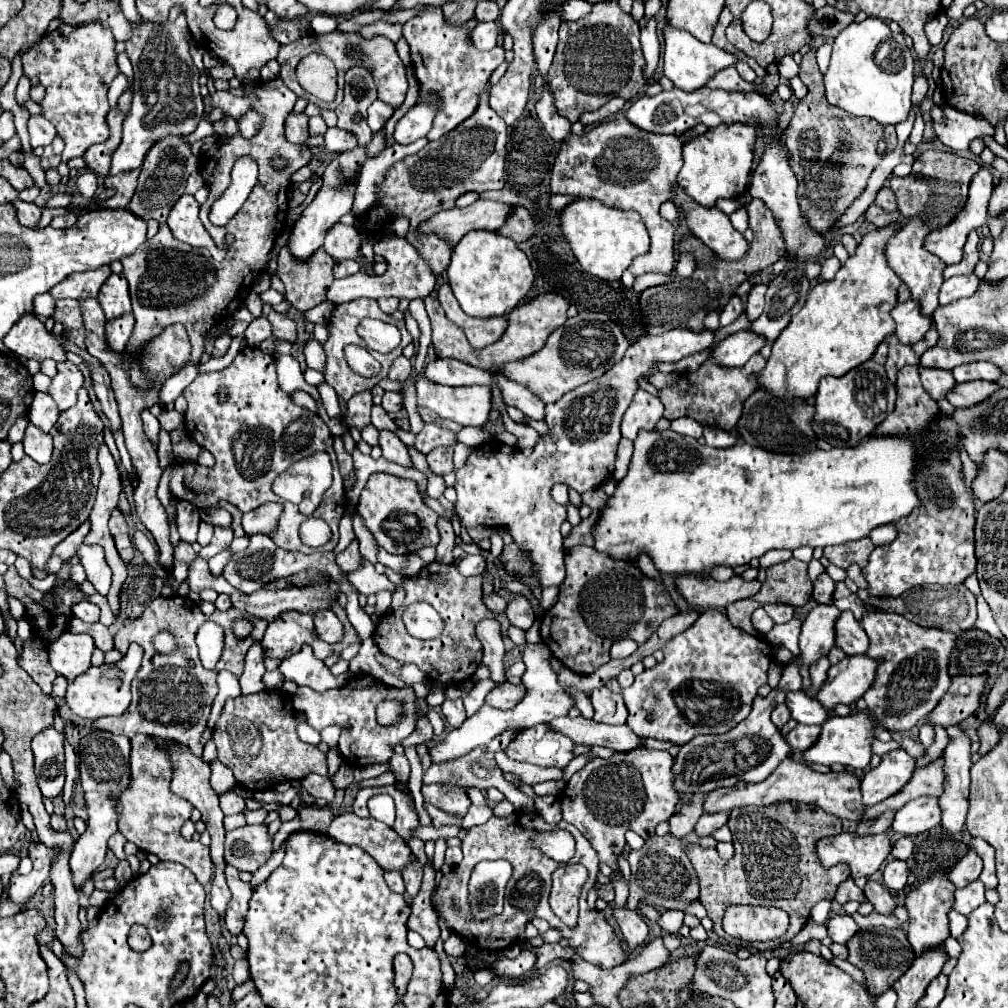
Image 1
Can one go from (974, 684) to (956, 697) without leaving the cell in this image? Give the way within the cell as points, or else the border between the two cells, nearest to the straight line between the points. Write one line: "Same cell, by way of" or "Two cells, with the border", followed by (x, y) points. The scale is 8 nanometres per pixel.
Same cell, by way of (971, 699), (958, 699)

